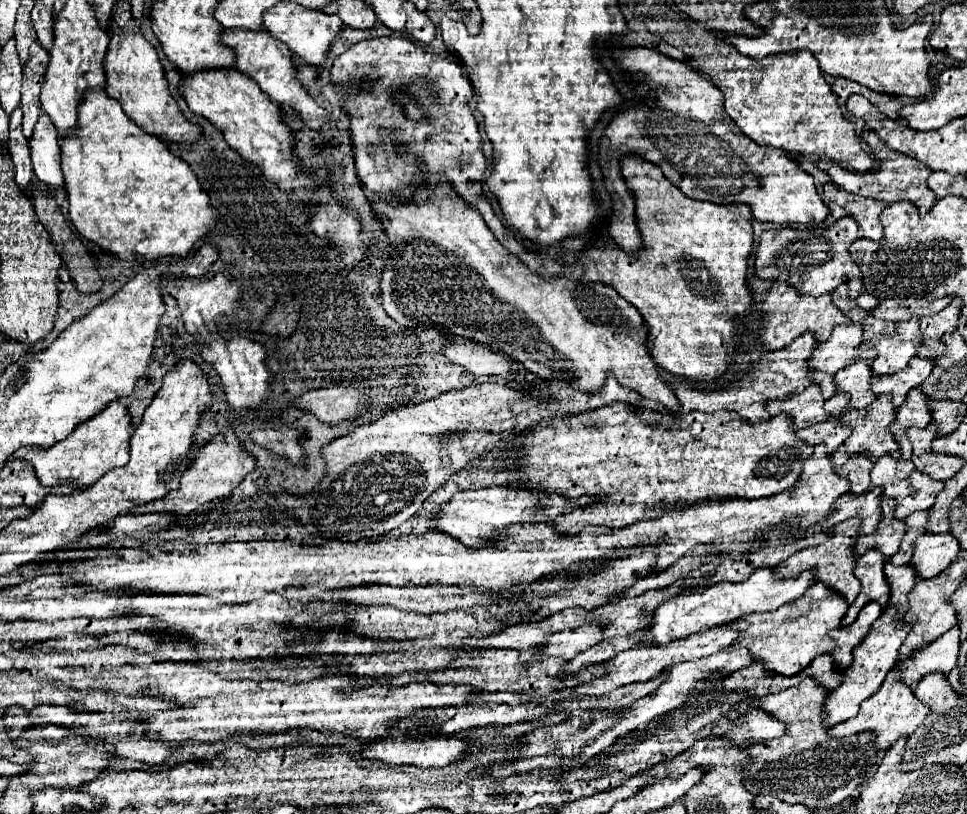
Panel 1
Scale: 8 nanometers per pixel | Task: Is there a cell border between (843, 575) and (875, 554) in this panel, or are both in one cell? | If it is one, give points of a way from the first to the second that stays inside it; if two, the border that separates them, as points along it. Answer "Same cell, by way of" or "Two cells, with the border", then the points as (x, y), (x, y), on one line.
Two cells, with the border (850, 604), (853, 604), (857, 595), (861, 592), (861, 582), (854, 572), (858, 556)

